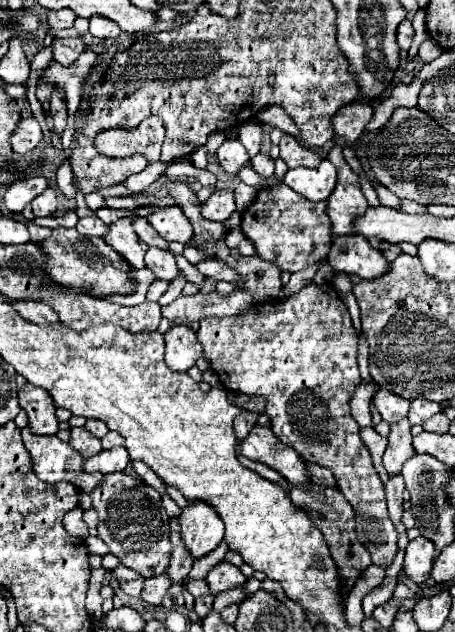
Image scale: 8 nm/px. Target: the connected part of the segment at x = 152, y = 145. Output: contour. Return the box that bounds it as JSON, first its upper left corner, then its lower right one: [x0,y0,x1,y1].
[94,117,164,163]

